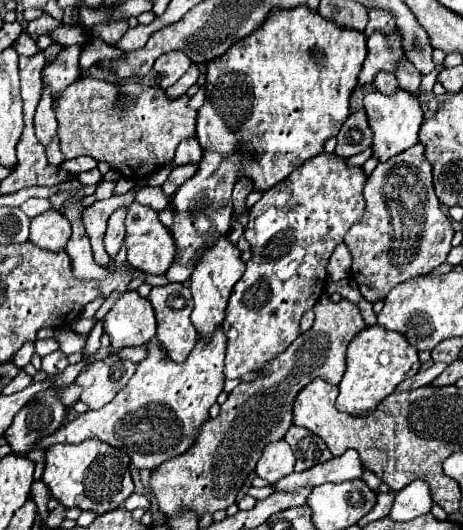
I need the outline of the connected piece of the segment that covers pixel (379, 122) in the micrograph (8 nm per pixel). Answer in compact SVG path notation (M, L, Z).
M400 88L394 94L380 94L380 92L370 92L364 96L364 110L368 114L368 122L374 130L374 156L382 160L388 160L392 154L400 154L402 150L414 146L418 142L418 130L422 126L424 110L420 108L420 102L414 98L414 94L406 92Z

